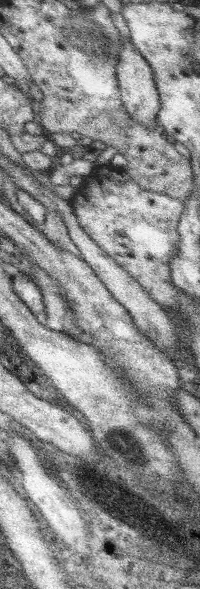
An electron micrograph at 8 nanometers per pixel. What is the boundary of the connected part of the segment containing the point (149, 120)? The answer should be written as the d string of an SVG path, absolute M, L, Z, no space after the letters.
M123 36L118 58L117 81L124 109L136 123L153 131L160 100L152 67Z

